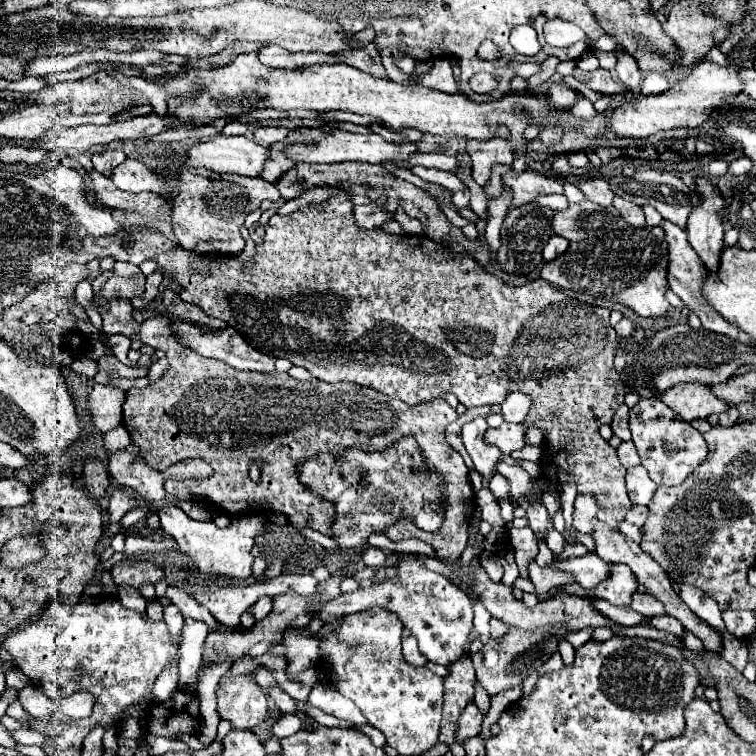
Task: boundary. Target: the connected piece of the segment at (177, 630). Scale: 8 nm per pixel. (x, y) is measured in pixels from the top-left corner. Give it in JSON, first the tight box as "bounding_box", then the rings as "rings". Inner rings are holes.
{"bounding_box":[163,605,183,639],"rings":[[[167,605],[163,609],[163,615],[165,615],[165,623],[169,627],[169,635],[177,639],[181,635],[181,629],[183,629],[183,615],[181,615],[181,611],[175,605]]]}

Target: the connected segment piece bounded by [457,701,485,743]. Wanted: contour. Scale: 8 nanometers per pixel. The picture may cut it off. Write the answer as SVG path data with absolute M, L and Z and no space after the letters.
M471 701L467 707L465 707L465 711L463 711L463 715L459 717L459 729L457 729L457 743L461 743L461 741L465 741L465 739L469 739L469 737L473 737L473 735L477 735L479 731L481 731L481 723L483 723L483 713L477 709L477 705Z

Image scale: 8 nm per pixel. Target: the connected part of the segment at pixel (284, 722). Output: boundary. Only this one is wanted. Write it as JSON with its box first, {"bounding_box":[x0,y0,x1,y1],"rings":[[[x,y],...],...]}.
{"bounding_box":[273,714,301,738],"rings":[[[292,714],[284,715],[273,726],[273,734],[278,738],[287,737],[295,734],[301,727],[300,719]]]}

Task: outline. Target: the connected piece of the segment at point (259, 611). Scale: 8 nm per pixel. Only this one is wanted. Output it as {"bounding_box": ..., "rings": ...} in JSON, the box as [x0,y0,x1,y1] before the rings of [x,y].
{"bounding_box":[251,597,273,621],"rings":[[[261,597],[261,599],[251,607],[251,613],[253,613],[255,621],[261,621],[263,617],[267,617],[267,613],[271,613],[271,605],[273,605],[273,597]]]}

